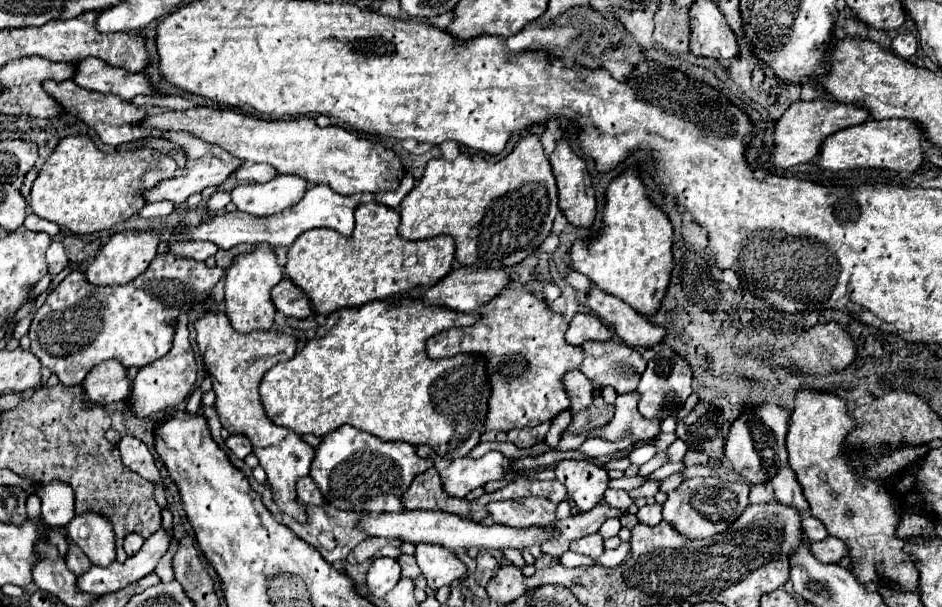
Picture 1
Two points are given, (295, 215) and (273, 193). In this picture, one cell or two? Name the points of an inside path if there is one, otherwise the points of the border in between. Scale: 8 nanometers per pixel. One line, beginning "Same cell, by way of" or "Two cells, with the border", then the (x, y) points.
Two cells, with the border (238, 210), (261, 217), (274, 215), (276, 212), (281, 212), (286, 208), (290, 208), (291, 205), (297, 204), (309, 185)

